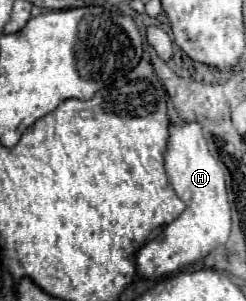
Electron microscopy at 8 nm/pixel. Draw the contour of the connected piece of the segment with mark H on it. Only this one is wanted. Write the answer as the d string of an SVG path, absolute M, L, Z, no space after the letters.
M170 121L168 129L170 131L164 153L164 167L176 195L186 203L186 209L178 219L164 227L164 233L158 239L148 241L136 253L138 273L148 279L158 279L206 257L212 249L226 243L230 235L230 203L222 163L212 157L208 141L202 135L202 127L196 121Z

